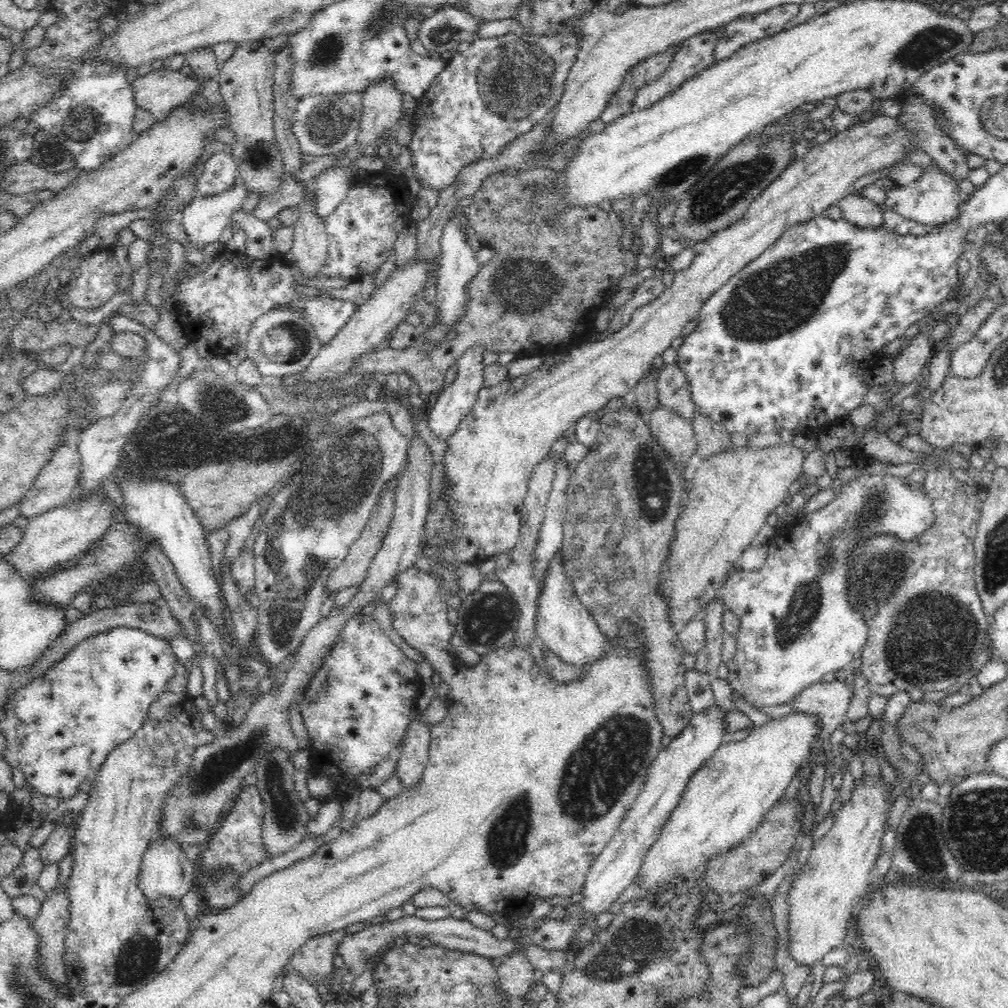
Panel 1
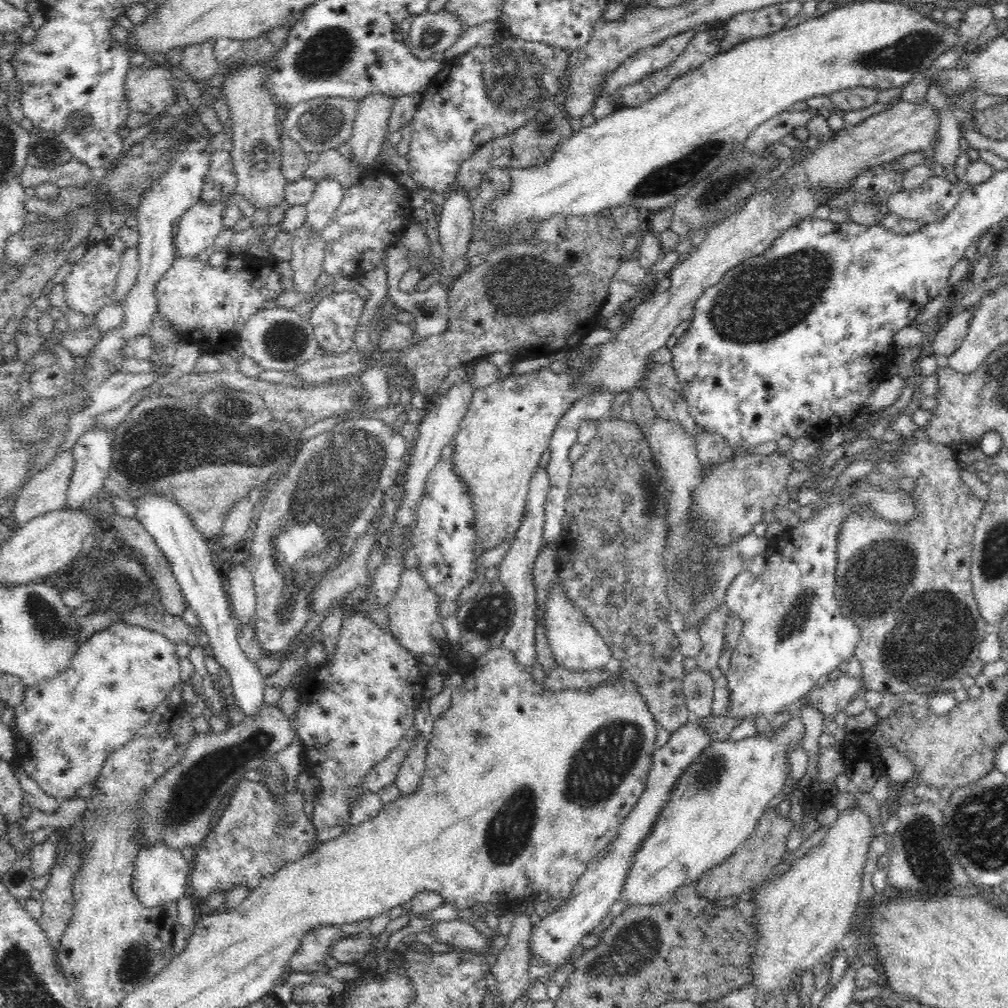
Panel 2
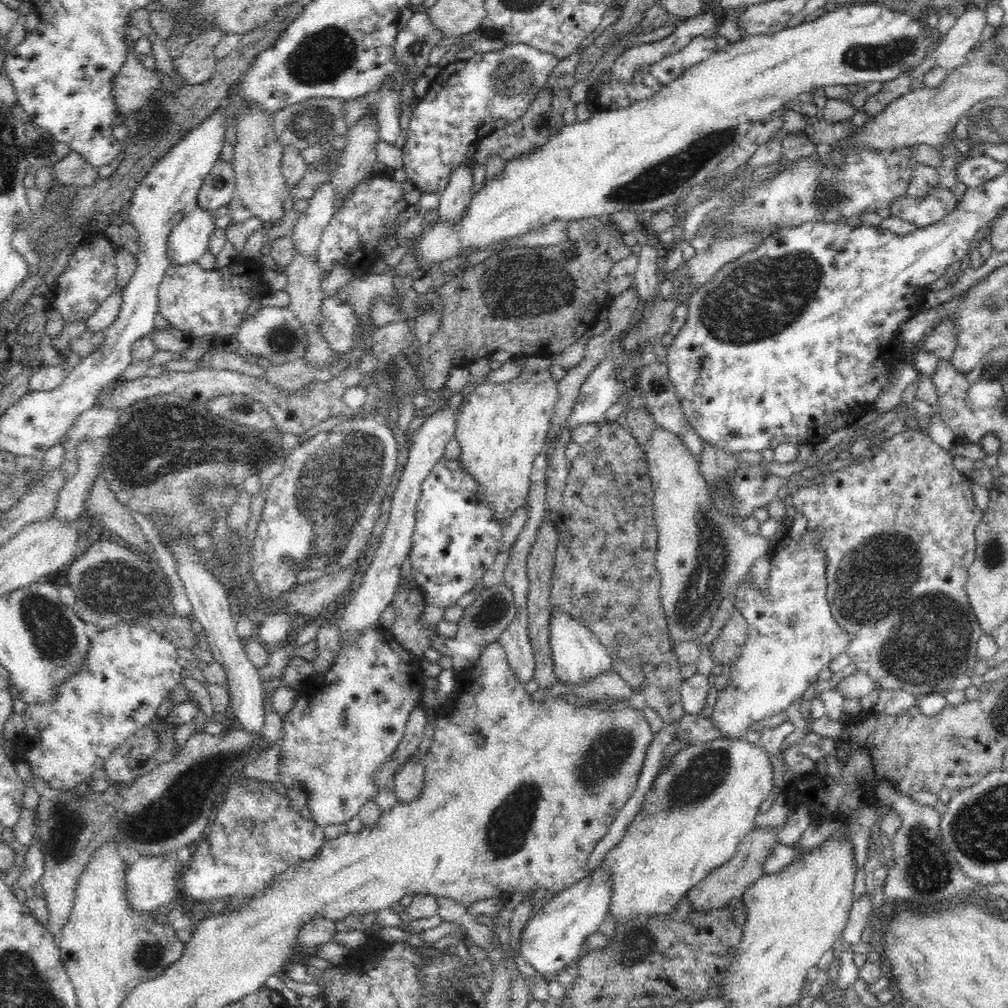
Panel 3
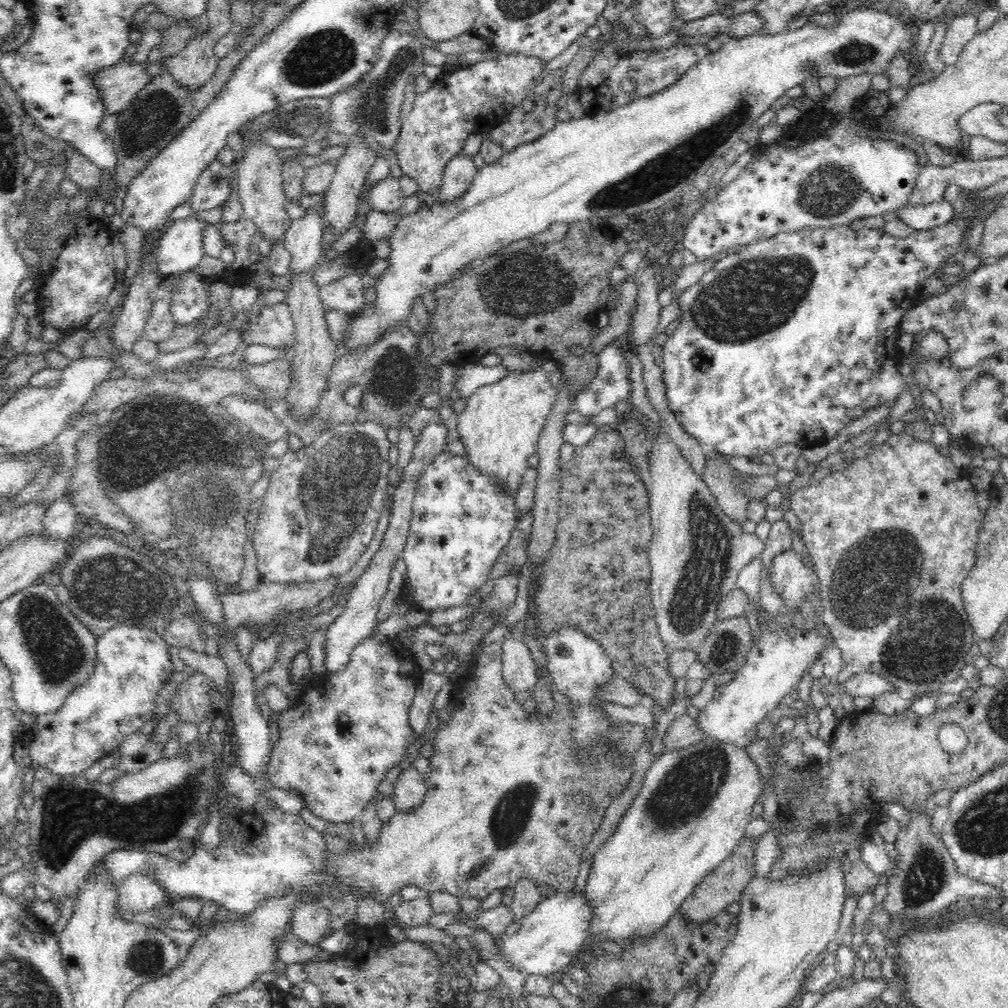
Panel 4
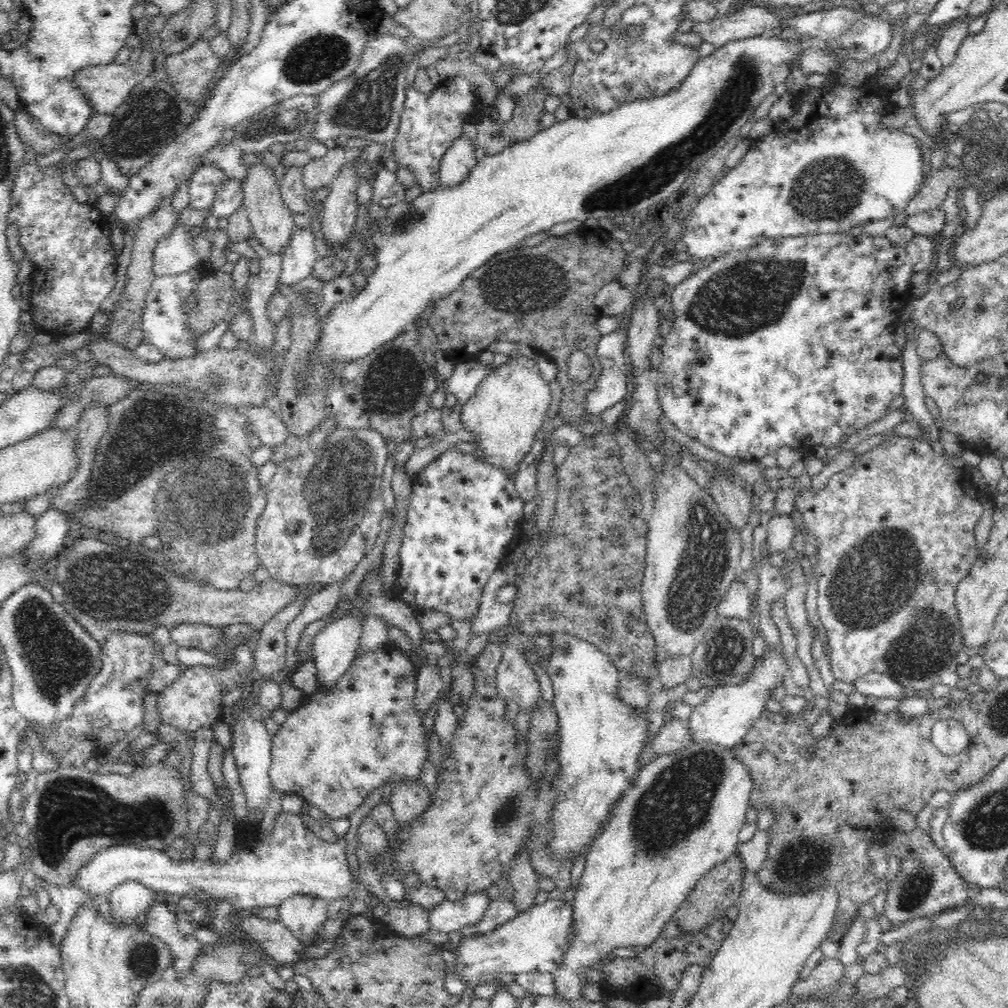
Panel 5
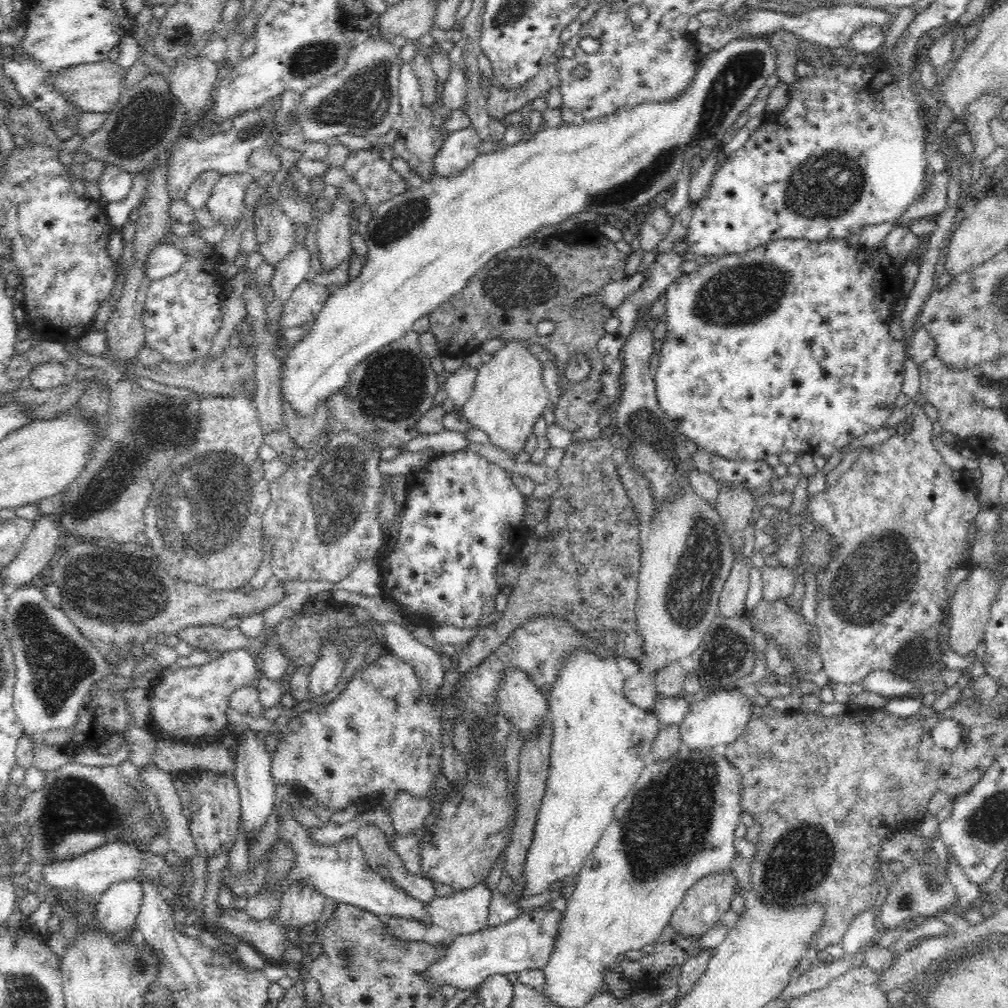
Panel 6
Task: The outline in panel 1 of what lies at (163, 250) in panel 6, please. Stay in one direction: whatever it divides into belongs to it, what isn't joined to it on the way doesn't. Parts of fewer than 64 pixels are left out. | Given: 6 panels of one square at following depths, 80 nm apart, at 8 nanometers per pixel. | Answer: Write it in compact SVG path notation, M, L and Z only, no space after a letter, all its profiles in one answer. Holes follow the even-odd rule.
M239 177L230 190L222 193L214 197L195 197L183 211L181 224L192 249L218 243L223 230L231 226L232 214L242 210L248 196Z

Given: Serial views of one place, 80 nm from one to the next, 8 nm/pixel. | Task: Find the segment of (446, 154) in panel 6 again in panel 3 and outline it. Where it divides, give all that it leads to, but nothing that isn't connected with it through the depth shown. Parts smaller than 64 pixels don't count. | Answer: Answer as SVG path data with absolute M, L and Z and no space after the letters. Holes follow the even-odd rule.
M462 162L451 170L447 187L439 194L439 218L450 223L459 221L468 212L474 190L472 166Z

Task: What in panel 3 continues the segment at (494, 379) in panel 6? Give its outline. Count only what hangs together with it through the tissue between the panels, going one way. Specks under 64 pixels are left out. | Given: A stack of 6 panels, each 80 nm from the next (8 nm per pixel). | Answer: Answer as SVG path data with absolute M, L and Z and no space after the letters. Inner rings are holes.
M547 369L536 373L522 372L520 376L506 382L485 382L468 390L466 404L462 406L462 412L457 416L456 421L455 438L457 442L459 442L461 448L458 460L460 460L460 466L465 470L466 474L472 474L472 477L478 481L478 485L480 485L480 489L482 489L482 493L484 493L484 497L486 497L486 503L492 507L492 510L494 510L494 517L496 517L498 521L506 521L506 523L508 523L514 511L527 503L529 488L531 486L530 472L532 472L532 461L538 454L542 453L545 448L547 432L550 426L550 415L554 410L554 405L559 395L557 386L558 381L550 375L550 371Z

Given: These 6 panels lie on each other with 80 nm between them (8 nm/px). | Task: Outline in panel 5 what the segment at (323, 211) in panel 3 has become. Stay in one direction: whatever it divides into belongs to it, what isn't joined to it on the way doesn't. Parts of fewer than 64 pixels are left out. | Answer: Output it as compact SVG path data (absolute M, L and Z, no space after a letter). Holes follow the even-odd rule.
M309 226L303 229L295 227L292 230L292 238L283 252L280 284L293 286L306 276L313 275L313 268L320 262L314 240L314 233Z

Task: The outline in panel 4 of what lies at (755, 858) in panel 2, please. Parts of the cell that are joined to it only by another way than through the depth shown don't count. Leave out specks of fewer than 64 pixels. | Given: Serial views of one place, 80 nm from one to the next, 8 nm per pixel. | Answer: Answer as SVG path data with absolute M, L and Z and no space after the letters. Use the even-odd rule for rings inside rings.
M743 838L734 852L725 858L714 869L704 876L702 882L696 885L692 894L680 905L679 912L683 914L692 924L705 924L714 920L717 916L726 911L726 906L739 900L750 879L755 876L753 865L753 846L759 838Z

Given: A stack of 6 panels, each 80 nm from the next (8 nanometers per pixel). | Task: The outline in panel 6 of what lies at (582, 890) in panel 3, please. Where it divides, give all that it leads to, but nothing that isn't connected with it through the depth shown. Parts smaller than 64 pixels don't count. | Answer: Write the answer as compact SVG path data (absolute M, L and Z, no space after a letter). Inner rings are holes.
M546 905L520 914L504 924L485 927L474 934L457 935L445 946L445 953L425 968L427 980L434 986L457 986L466 990L476 988L489 976L506 975L528 969L542 969L548 964L554 950L563 913Z

